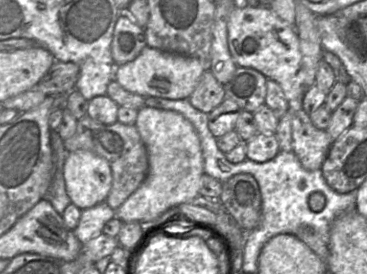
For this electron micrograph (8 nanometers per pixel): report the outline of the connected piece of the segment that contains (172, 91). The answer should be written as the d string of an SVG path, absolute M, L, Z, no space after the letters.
M146 46L133 61L115 67L113 80L125 90L145 98L159 97L179 100L189 98L204 72L202 64L195 57Z

